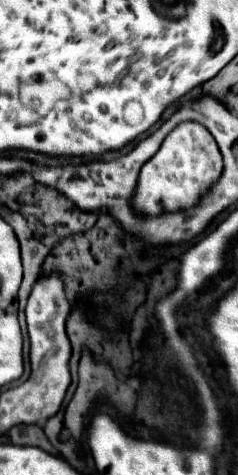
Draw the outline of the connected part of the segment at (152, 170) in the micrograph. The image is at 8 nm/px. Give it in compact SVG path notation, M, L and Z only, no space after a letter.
M184 121L168 133L158 153L142 167L140 185L136 189L134 205L140 213L160 215L166 211L186 209L198 201L198 197L220 177L222 155L214 137L198 121Z

